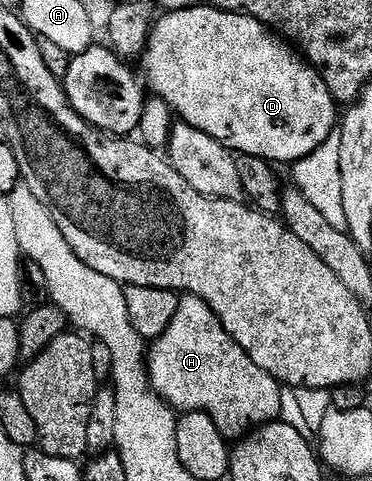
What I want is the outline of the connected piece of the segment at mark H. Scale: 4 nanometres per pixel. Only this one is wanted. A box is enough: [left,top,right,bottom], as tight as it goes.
[145,294,282,440]

